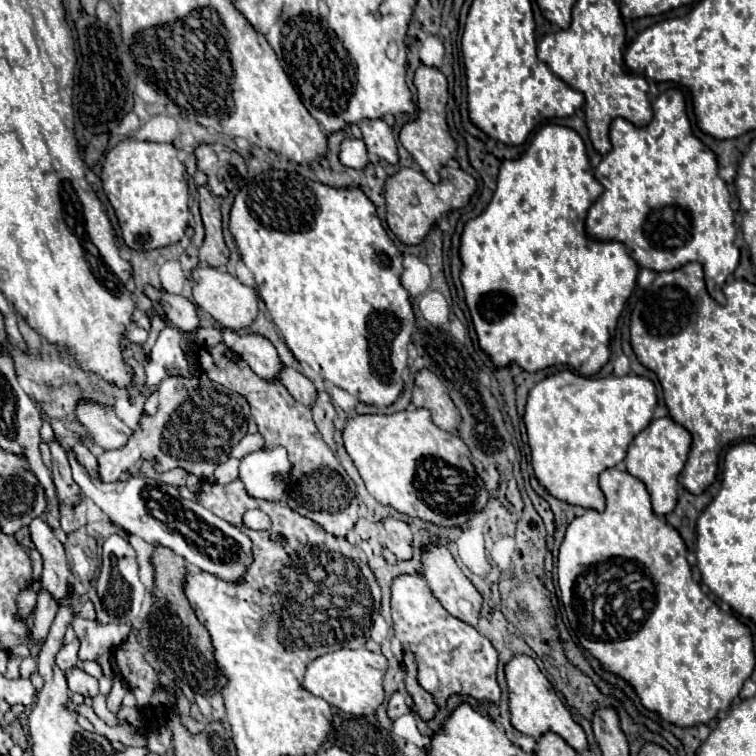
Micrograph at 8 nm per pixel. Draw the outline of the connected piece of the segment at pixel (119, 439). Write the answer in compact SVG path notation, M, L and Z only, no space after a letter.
M79 401L78 417L90 433L90 437L102 449L122 449L132 435L132 429L126 423L122 423L110 407Z

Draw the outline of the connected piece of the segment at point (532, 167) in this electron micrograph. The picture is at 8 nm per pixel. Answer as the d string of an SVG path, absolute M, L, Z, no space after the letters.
M554 123L544 125L534 135L530 147L518 159L510 159L510 161L502 163L500 175L498 175L498 189L494 191L494 199L490 201L490 205L484 209L484 213L480 217L466 223L464 233L462 233L462 245L460 245L460 259L464 265L462 273L460 273L460 281L464 285L466 305L470 309L480 347L492 357L496 367L518 363L524 371L538 371L538 369L546 369L550 365L570 365L574 371L578 371L582 375L594 375L608 361L610 333L616 329L616 323L618 323L618 317L624 309L624 303L628 301L628 297L636 285L638 263L628 255L624 243L596 241L596 239L590 239L586 235L586 213L588 213L590 205L602 195L602 191L604 191L604 187L594 177L594 169L590 165L584 139L570 127L562 127L562 125L554 125Z

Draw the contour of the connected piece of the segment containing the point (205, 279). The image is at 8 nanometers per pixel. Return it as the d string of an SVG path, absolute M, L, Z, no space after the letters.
M206 263L196 267L192 271L194 277L194 301L198 307L202 307L206 313L210 313L216 321L222 323L222 327L228 327L232 331L248 329L256 317L258 317L258 293L254 287L242 285L236 277L230 273L218 271Z

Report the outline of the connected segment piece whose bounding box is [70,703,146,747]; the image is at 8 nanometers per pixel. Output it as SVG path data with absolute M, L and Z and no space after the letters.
M70 703L70 709L78 711L80 715L88 718L94 726L94 731L105 736L111 742L120 741L120 743L124 743L124 745L128 745L128 747L144 747L144 745L146 745L146 737L144 737L138 729L134 729L132 725L108 726L95 714L93 709L87 705L74 707L74 705Z

